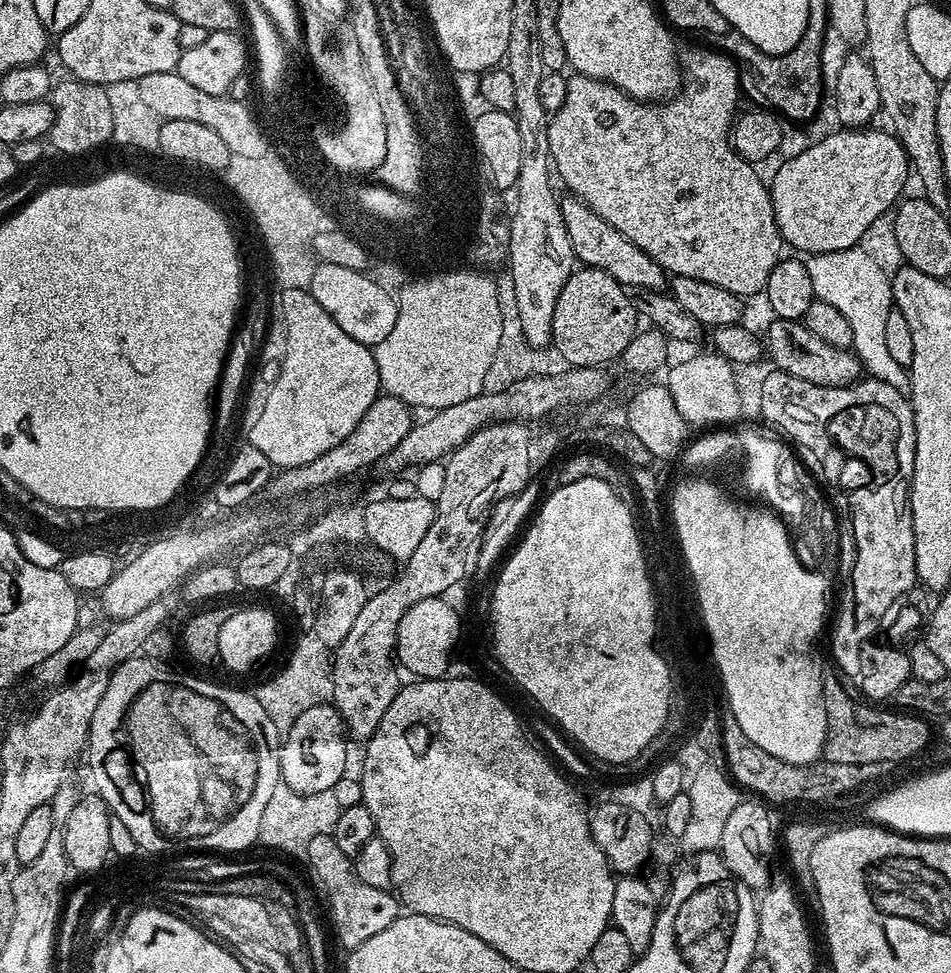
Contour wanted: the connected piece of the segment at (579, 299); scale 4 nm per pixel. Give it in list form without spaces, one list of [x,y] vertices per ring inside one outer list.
[[[580,266],[568,277],[558,294],[558,302],[554,306],[554,318],[552,319],[551,347],[556,347],[556,352],[565,361],[565,365],[573,368],[600,368],[611,360],[619,361],[624,355],[626,346],[635,338],[638,325],[636,325],[636,308],[628,296],[624,285],[619,284],[610,274],[606,274],[597,268]]]

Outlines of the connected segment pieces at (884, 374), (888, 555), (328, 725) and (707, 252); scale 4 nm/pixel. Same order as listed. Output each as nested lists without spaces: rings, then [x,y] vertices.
[[[860,246],[833,252],[817,252],[807,257],[810,282],[814,286],[814,297],[822,302],[830,302],[846,314],[854,330],[852,348],[861,361],[866,362],[871,379],[881,380],[907,393],[912,386],[911,375],[901,365],[889,363],[890,354],[886,351],[886,317],[894,307],[892,282],[889,273]]]
[[[916,450],[900,452],[900,462],[892,476],[892,484],[866,480],[858,474],[856,478],[832,476],[832,480],[844,492],[844,504],[848,504],[848,512],[852,512],[852,524],[856,524],[856,544],[860,544],[860,560],[856,560],[856,584],[843,589],[845,604],[840,608],[836,633],[832,636],[832,656],[844,672],[857,671],[858,657],[880,628],[879,614],[864,611],[867,608],[881,608],[882,611],[891,613],[898,602],[907,597],[904,595],[918,584],[912,521],[912,471],[915,453]]]
[[[331,703],[310,706],[310,710],[302,710],[298,714],[298,722],[294,722],[287,730],[280,745],[280,779],[290,790],[298,795],[319,794],[323,791],[330,791],[339,779],[346,775],[344,768],[348,764],[348,750],[344,746],[346,733],[344,723],[340,721],[340,715]]]
[[[692,48],[682,56],[682,87],[678,94],[663,102],[645,102],[633,100],[621,90],[606,80],[591,80],[588,76],[572,74],[567,77],[568,89],[566,90],[566,102],[557,112],[551,113],[548,121],[549,154],[554,165],[555,175],[564,179],[564,184],[569,188],[571,195],[585,204],[590,211],[605,220],[618,234],[630,238],[634,246],[641,248],[654,262],[663,266],[664,271],[672,276],[685,276],[702,282],[710,282],[722,286],[722,290],[730,290],[730,294],[741,298],[756,296],[768,287],[770,272],[782,258],[782,241],[780,231],[774,218],[774,206],[772,205],[772,193],[769,185],[760,181],[757,170],[751,163],[744,160],[736,152],[731,142],[733,123],[738,116],[736,103],[740,100],[740,76],[736,73],[737,65],[728,56],[719,51],[707,52],[704,48]]]

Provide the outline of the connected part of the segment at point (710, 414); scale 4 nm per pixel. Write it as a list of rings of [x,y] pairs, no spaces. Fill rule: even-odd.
[[[710,354],[694,356],[678,363],[666,381],[676,412],[687,425],[726,424],[734,421],[742,412],[742,400],[734,378],[735,367],[723,356]]]

